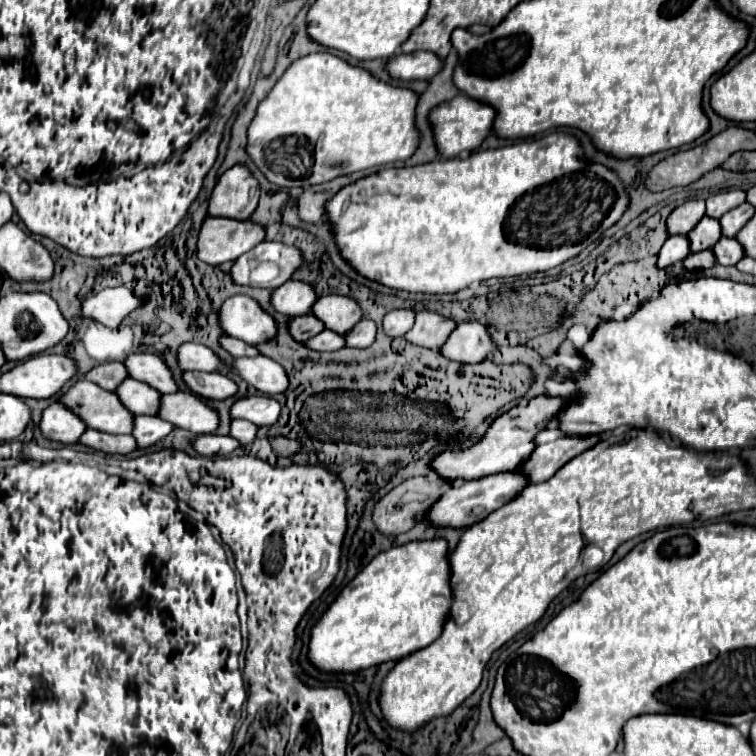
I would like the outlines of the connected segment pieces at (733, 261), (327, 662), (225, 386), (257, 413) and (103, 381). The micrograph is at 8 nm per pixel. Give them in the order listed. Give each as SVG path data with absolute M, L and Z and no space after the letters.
M721 237L711 251L715 255L715 263L719 265L737 265L737 261L743 257L743 247L729 237Z
M443 539L411 541L375 555L335 597L329 609L311 627L307 659L325 673L353 673L385 661L403 659L429 643L441 633L451 607L451 569L447 561L447 543Z
M183 371L183 383L201 399L227 399L235 395L237 385L229 377L219 373L203 373L203 371Z
M265 395L241 397L229 407L231 419L245 419L245 421L255 423L257 427L273 425L279 417L279 411L281 411L279 403Z
M103 363L93 367L89 373L85 373L85 379L103 387L105 391L115 391L115 387L127 379L127 371L123 363Z

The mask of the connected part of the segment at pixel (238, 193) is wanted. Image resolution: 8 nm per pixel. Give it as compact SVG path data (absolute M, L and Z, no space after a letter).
M235 165L227 169L219 179L209 197L211 217L229 217L247 221L259 201L259 183L247 167Z

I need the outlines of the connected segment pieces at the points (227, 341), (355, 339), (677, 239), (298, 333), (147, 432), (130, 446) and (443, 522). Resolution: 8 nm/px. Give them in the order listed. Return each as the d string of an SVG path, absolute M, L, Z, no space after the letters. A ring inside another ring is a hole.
M227 335L219 337L219 345L221 345L229 355L233 355L233 357L257 357L257 355L259 355L253 345L247 345L247 343L243 343L243 341L239 341L239 339L233 339L233 337L227 337Z
M361 319L351 331L347 331L345 347L355 347L355 349L369 347L375 341L375 333L377 333L377 325L369 319Z
M673 235L673 237L669 237L665 243L663 243L663 247L661 247L661 251L659 251L659 255L657 255L657 267L669 267L669 265L673 265L673 263L677 263L677 261L683 261L687 255L689 255L691 251L689 251L689 241L687 241L687 237L683 237L683 235Z
M301 315L301 317L293 317L289 319L289 333L295 341L307 341L313 335L317 335L319 331L323 331L323 323L319 323L317 317L313 315Z
M141 415L135 417L135 431L131 435L135 435L135 439L139 441L139 449L153 445L155 441L163 439L167 433L171 433L173 425L159 419L159 417L151 417L151 415Z
M95 429L83 431L83 435L81 435L81 439L77 439L77 443L91 447L95 451L107 453L107 455L127 455L137 449L137 443L131 435L109 435L109 433L101 433Z
M507 471L507 473L497 473L497 475L487 475L479 481L465 481L463 485L451 485L433 505L431 511L427 511L425 521L429 521L433 527L453 527L453 529L465 529L471 527L475 521L481 521L487 517L491 511L503 507L507 501L511 501L523 487L527 485L527 479L517 473L517 471ZM473 507L481 507L483 513L479 517L469 517L467 513Z

